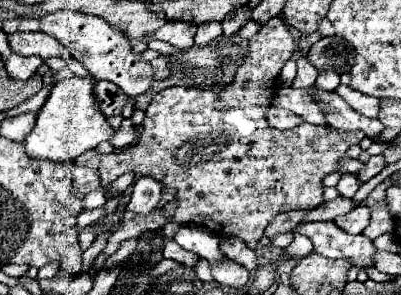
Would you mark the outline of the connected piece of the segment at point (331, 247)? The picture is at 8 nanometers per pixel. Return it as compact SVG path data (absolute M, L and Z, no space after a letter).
M334 221L322 223L298 223L294 233L306 235L314 243L314 253L328 259L350 259L356 267L364 269L374 265L376 247L366 235L344 233Z

